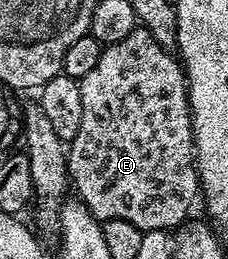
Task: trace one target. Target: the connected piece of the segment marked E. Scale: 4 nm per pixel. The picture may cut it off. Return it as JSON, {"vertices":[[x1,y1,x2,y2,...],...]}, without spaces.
{"vertices":[[137,28,126,36,126,40,109,42,105,45,102,56,98,56,98,65,79,79,82,88,82,124,78,127,78,136,68,146,68,177,74,190,77,190,79,201,86,204,86,208,101,223,110,220,130,220,139,230,167,230,175,231,189,221,192,205,197,205,200,179,196,173,196,155,192,141,192,110,188,107,188,84,186,71,178,61,177,55,171,49,163,47,154,40,146,29]]}

